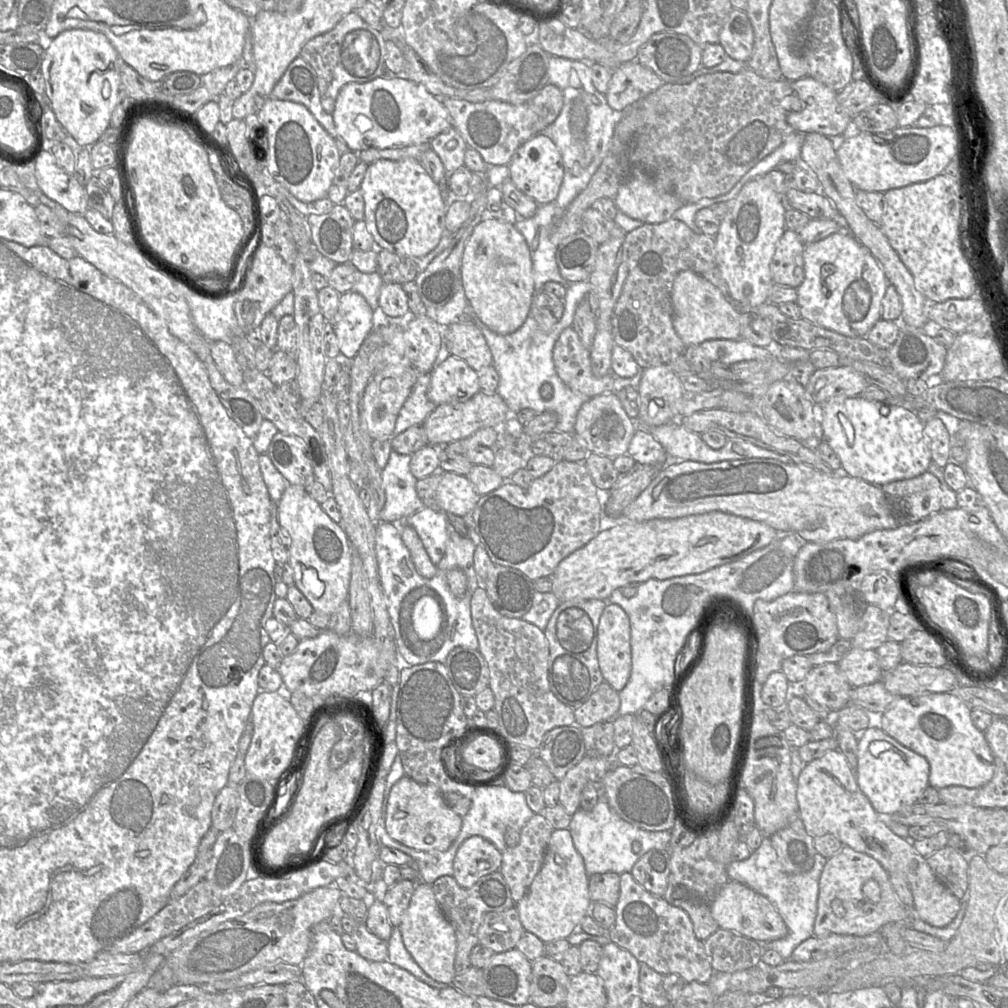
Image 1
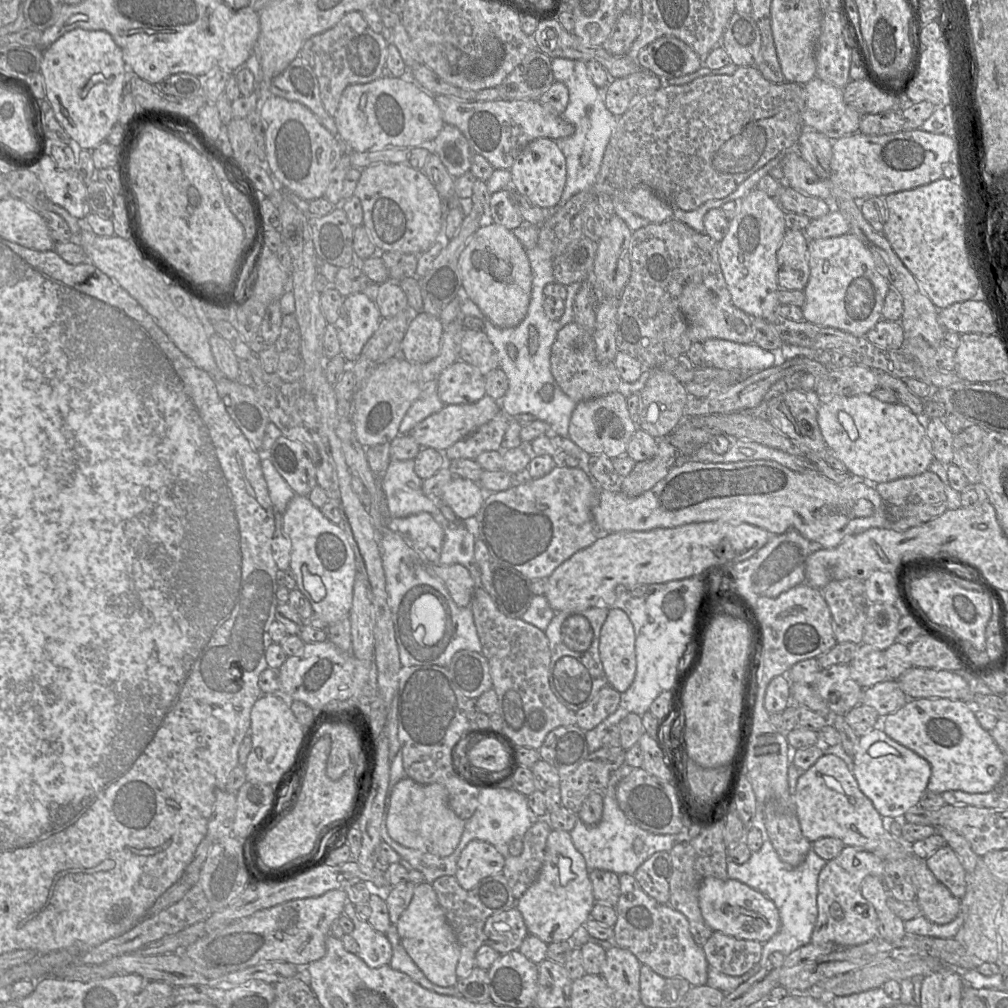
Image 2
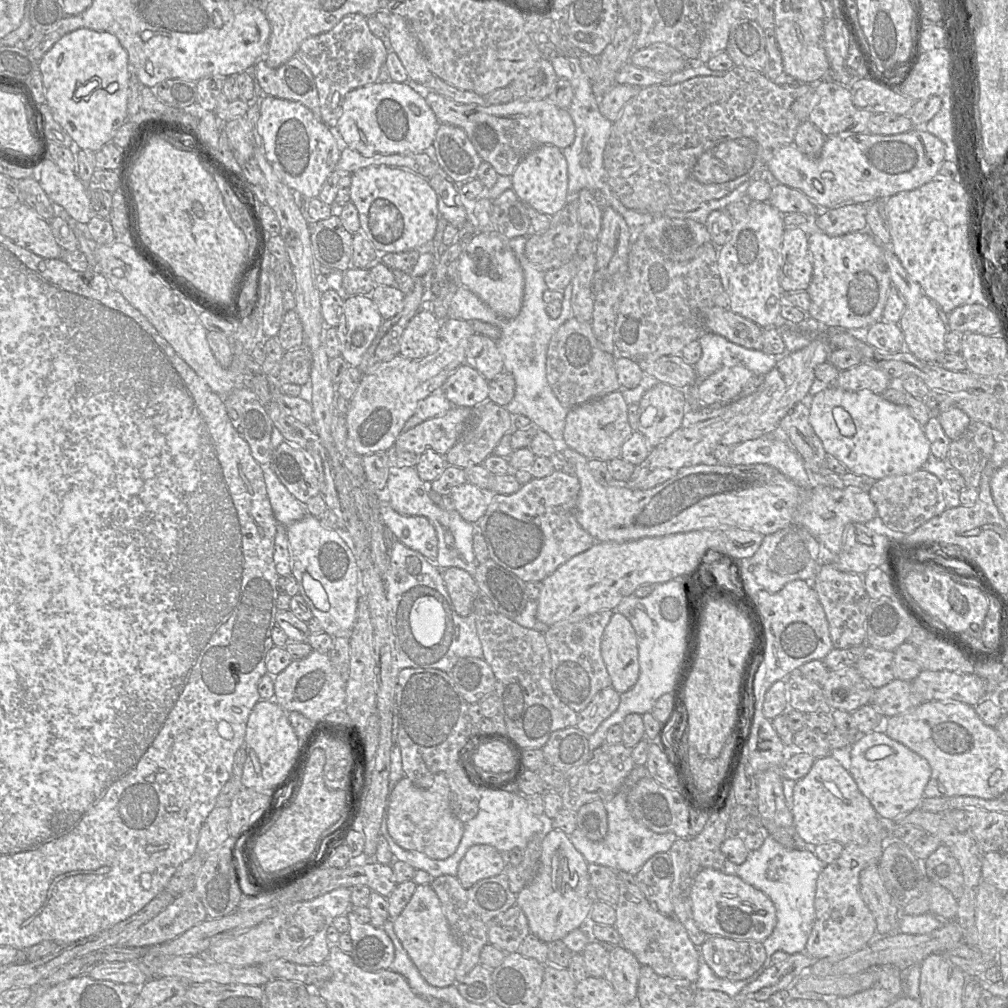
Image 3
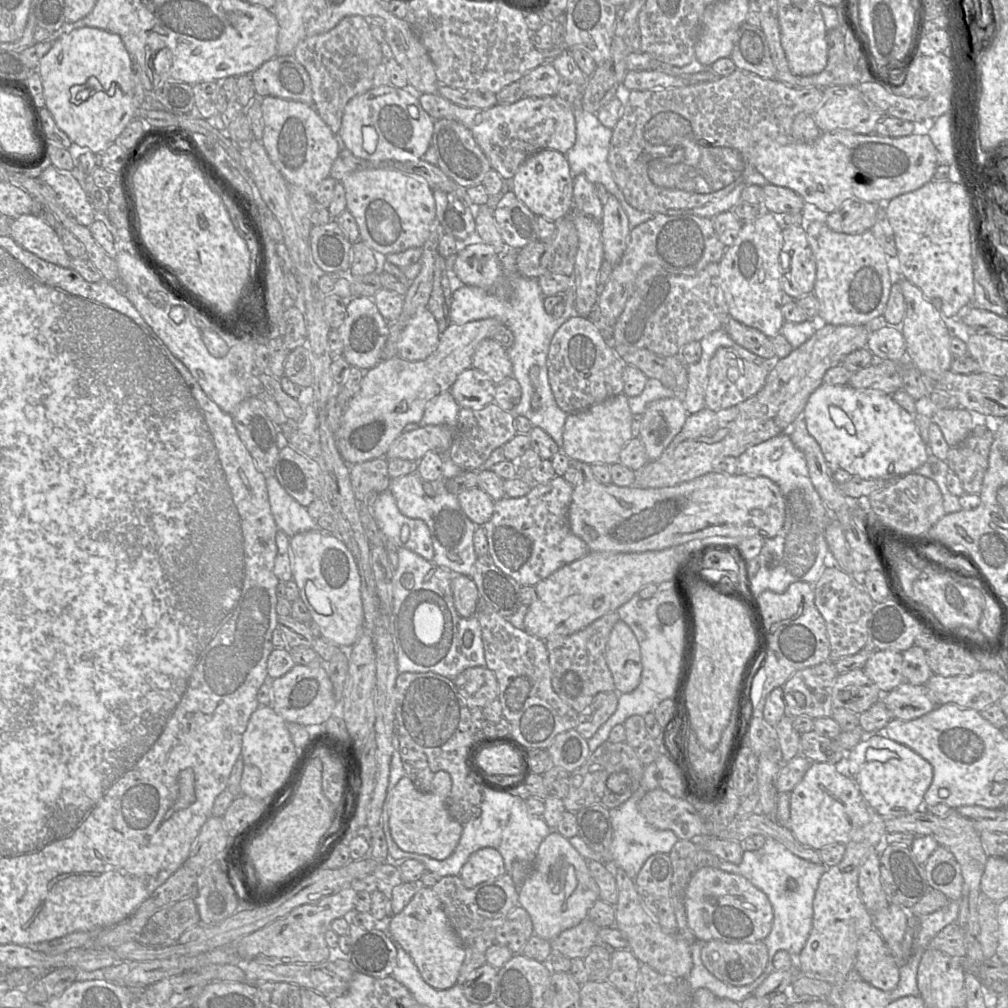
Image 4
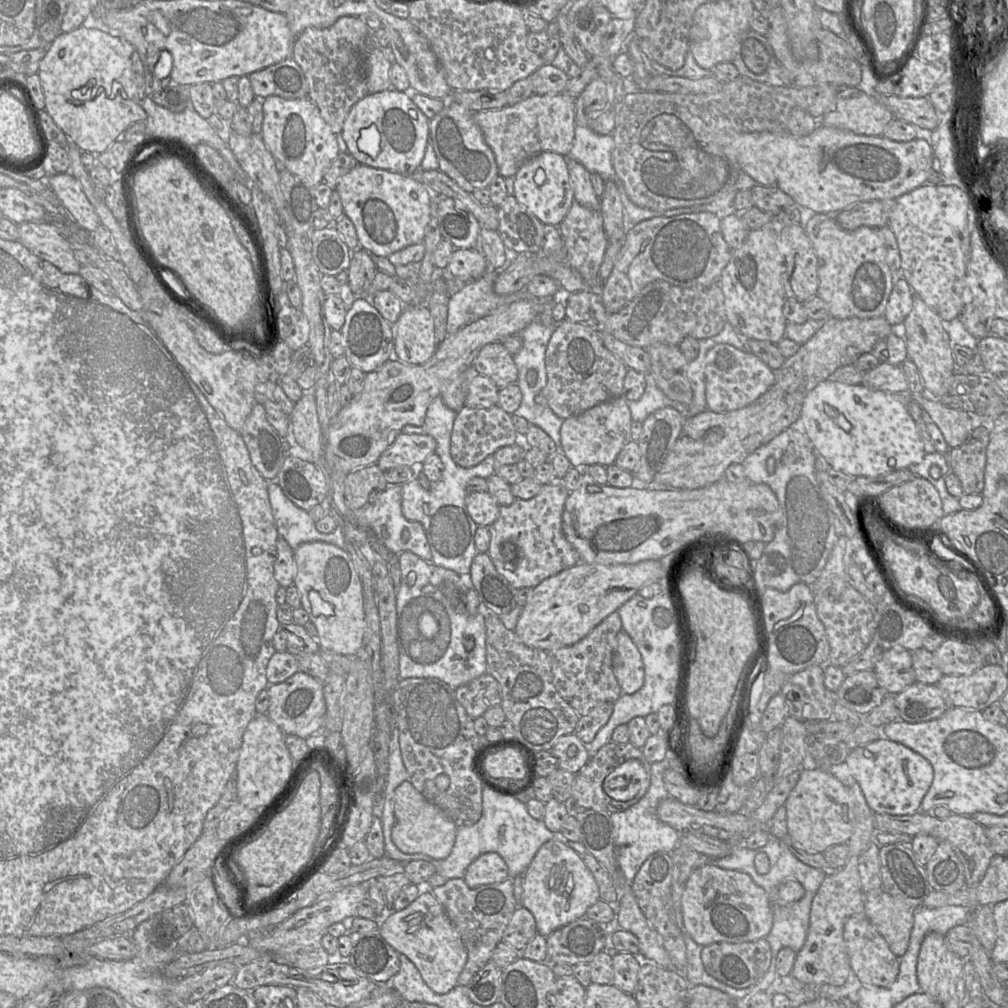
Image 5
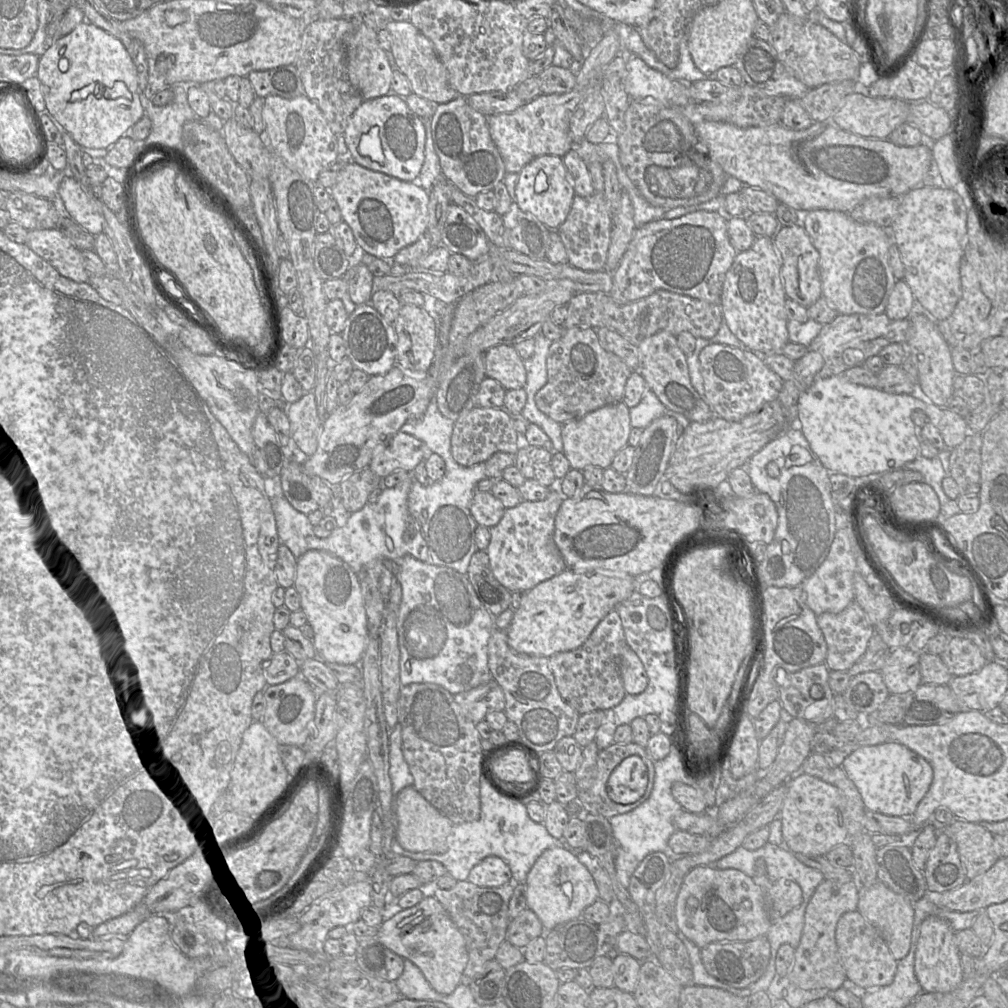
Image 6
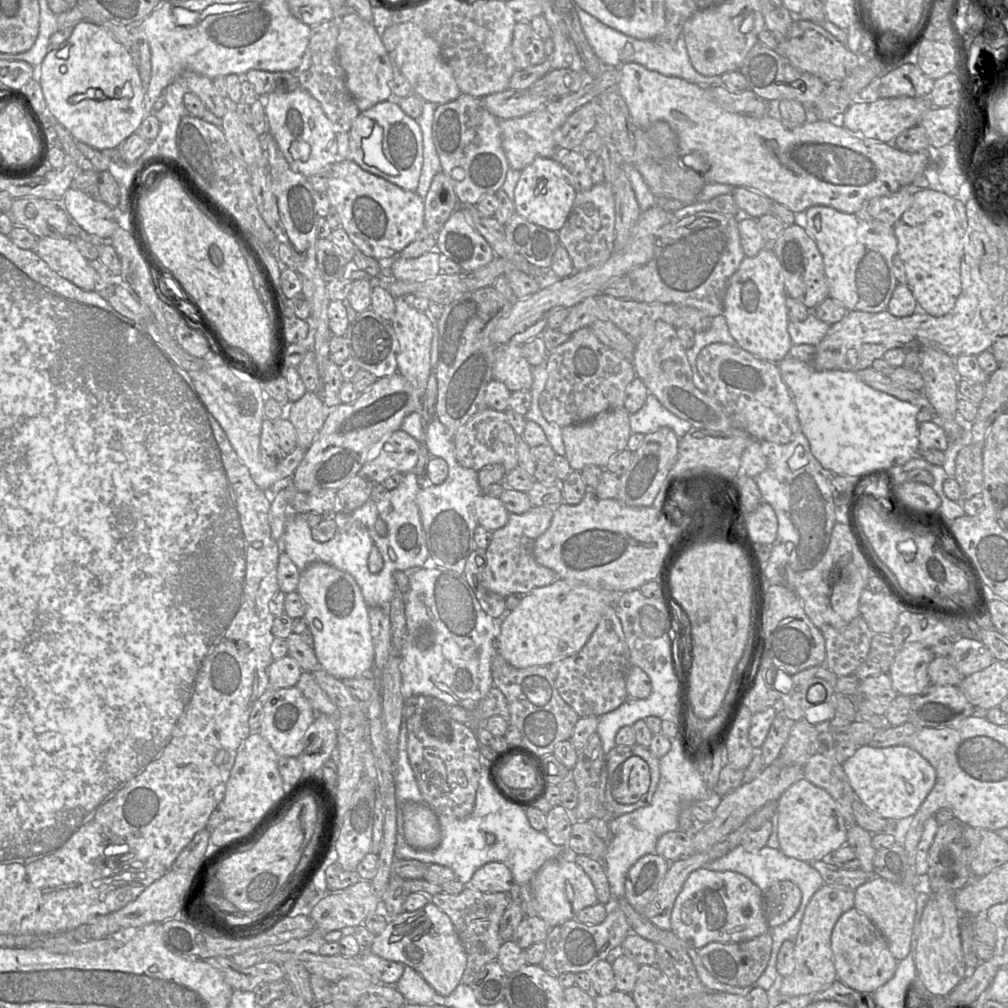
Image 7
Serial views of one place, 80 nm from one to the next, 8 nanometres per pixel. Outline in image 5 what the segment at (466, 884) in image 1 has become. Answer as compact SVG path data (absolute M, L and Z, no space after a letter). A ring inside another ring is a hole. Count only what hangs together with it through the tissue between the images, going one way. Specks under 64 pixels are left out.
M488 852L476 858L466 869L463 880L470 888L500 883L509 878L507 865L495 852Z

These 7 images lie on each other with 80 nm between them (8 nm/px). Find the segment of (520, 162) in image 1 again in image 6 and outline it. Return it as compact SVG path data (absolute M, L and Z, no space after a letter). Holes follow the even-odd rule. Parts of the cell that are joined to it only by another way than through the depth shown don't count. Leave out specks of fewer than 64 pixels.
M542 155L532 159L519 172L515 202L519 208L535 216L550 230L557 230L566 220L576 195L563 158Z

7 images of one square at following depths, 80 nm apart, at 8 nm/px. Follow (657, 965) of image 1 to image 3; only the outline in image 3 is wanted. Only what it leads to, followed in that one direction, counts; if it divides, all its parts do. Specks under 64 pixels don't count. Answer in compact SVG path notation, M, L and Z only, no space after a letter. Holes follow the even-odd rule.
M624 871L616 872L619 899L615 905L614 926L621 936L620 945L656 974L685 979L694 984L698 978L699 948L691 942L684 926L674 916L665 916L655 909L637 886L635 876Z

